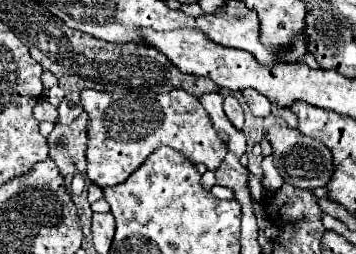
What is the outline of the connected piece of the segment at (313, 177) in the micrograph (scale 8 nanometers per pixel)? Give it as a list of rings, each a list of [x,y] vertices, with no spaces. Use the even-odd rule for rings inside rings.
[[[275,125],[269,129],[267,133],[267,139],[271,141],[273,145],[273,155],[275,155],[275,167],[279,171],[279,175],[299,187],[299,189],[317,189],[317,187],[327,187],[327,183],[331,181],[331,175],[335,173],[333,169],[333,155],[331,151],[321,143],[321,141],[315,141],[311,137],[305,137],[299,129],[291,129],[291,127],[281,127],[281,125]]]

